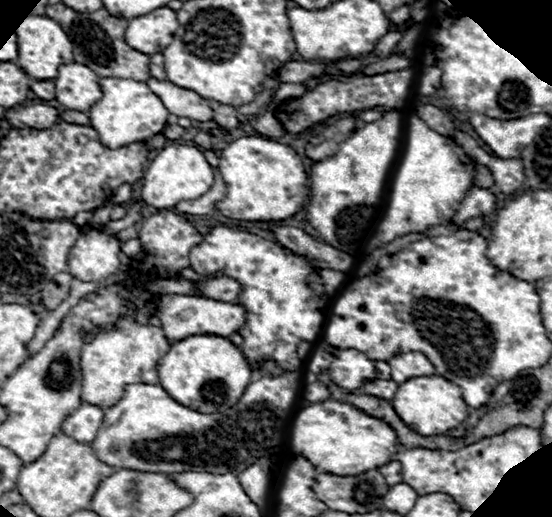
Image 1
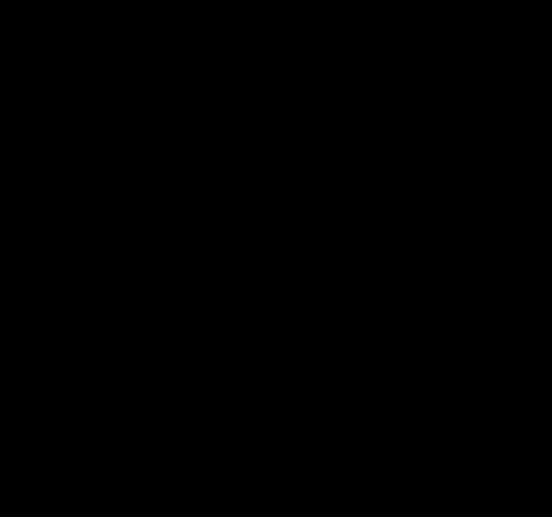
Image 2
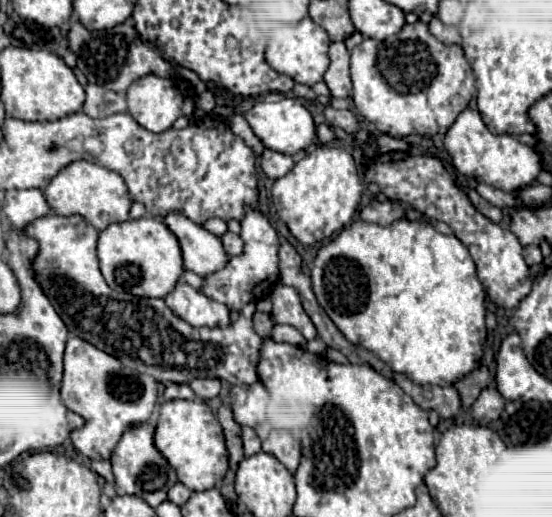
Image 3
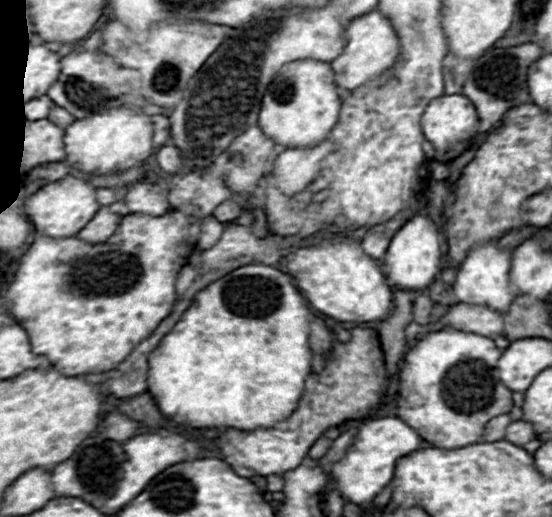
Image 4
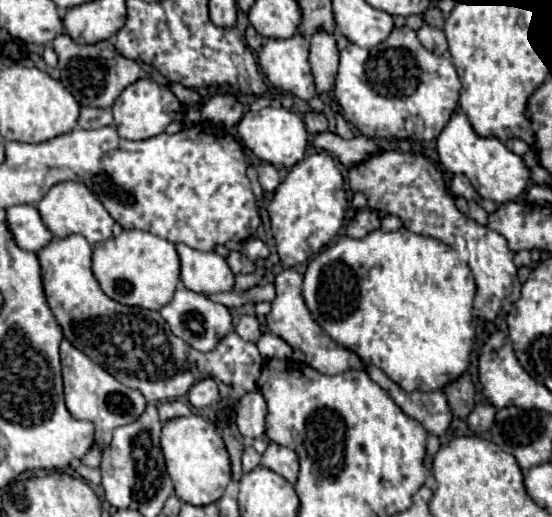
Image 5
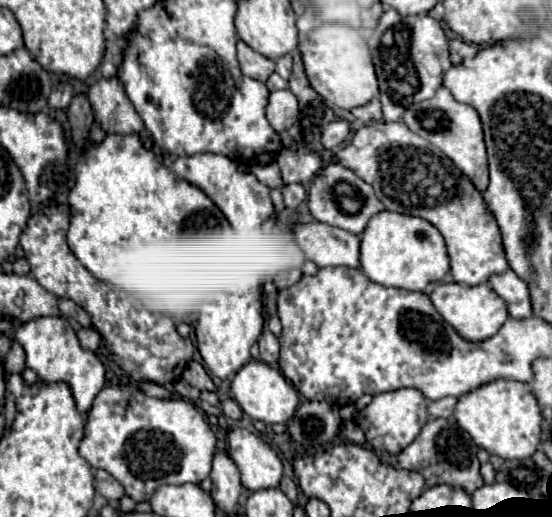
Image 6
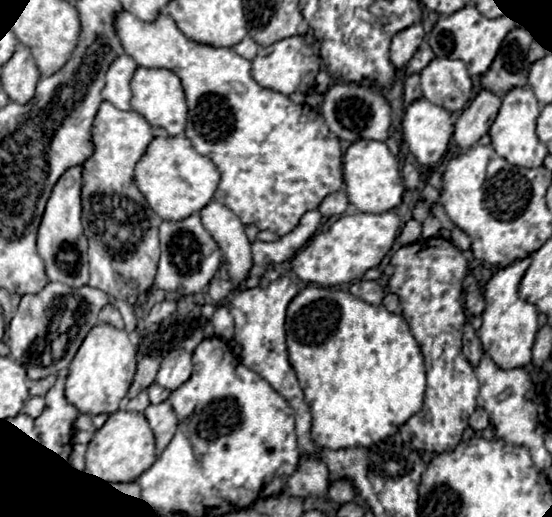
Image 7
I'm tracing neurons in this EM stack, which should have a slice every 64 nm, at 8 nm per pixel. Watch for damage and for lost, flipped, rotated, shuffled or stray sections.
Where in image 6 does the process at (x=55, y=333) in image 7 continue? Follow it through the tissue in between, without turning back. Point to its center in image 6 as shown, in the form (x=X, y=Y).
(x=408, y=53)

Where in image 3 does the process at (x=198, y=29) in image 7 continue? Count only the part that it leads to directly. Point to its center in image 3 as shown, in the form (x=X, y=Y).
(x=36, y=85)

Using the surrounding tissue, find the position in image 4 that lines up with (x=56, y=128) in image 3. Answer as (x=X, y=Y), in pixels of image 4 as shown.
(x=436, y=24)

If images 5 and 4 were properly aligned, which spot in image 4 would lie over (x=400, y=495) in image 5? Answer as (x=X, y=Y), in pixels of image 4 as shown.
(x=46, y=344)

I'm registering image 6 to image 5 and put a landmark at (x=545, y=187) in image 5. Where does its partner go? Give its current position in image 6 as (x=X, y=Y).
(x=1, y=332)

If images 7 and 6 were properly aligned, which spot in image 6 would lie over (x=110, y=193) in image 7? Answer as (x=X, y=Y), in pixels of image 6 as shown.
(x=439, y=198)

